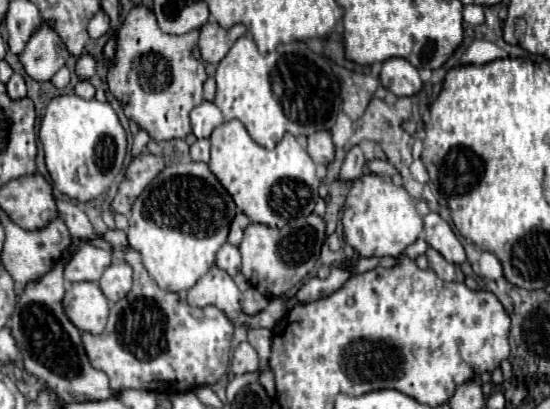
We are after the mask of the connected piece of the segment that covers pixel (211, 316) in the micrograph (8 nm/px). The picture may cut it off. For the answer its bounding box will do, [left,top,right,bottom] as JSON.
[82,247,234,393]

